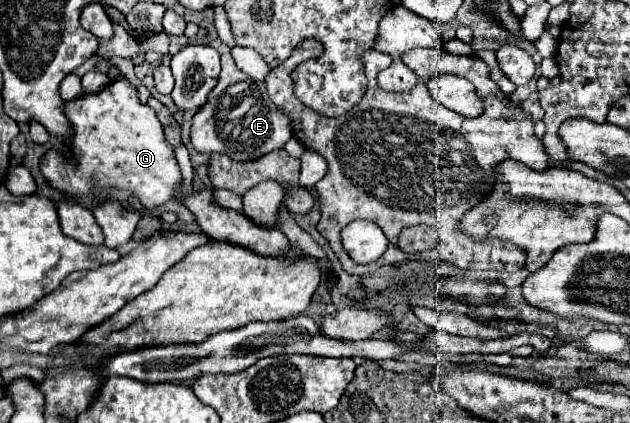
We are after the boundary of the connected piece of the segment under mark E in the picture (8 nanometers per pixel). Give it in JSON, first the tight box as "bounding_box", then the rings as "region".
{"bounding_box":[192,53,292,161],"region":[[[230,53],[222,55],[222,73],[220,73],[220,81],[214,87],[214,91],[208,97],[208,103],[196,113],[194,123],[192,123],[192,145],[196,151],[200,153],[226,153],[228,157],[236,159],[236,161],[250,161],[250,159],[258,159],[274,149],[282,149],[284,143],[292,137],[292,129],[290,129],[290,119],[274,105],[274,101],[268,97],[266,93],[266,85],[258,83],[254,79],[250,79],[248,75],[244,75]]]}

